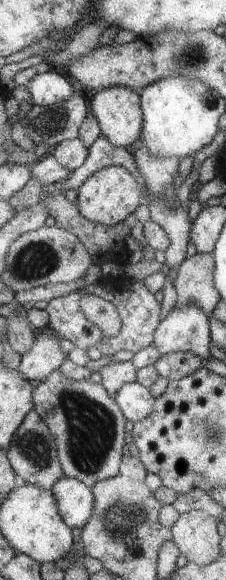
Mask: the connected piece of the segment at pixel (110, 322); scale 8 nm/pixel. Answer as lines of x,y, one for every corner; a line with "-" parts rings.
85,294
78,304
84,316
90,319
107,337
119,334
121,318
112,302
95,294

